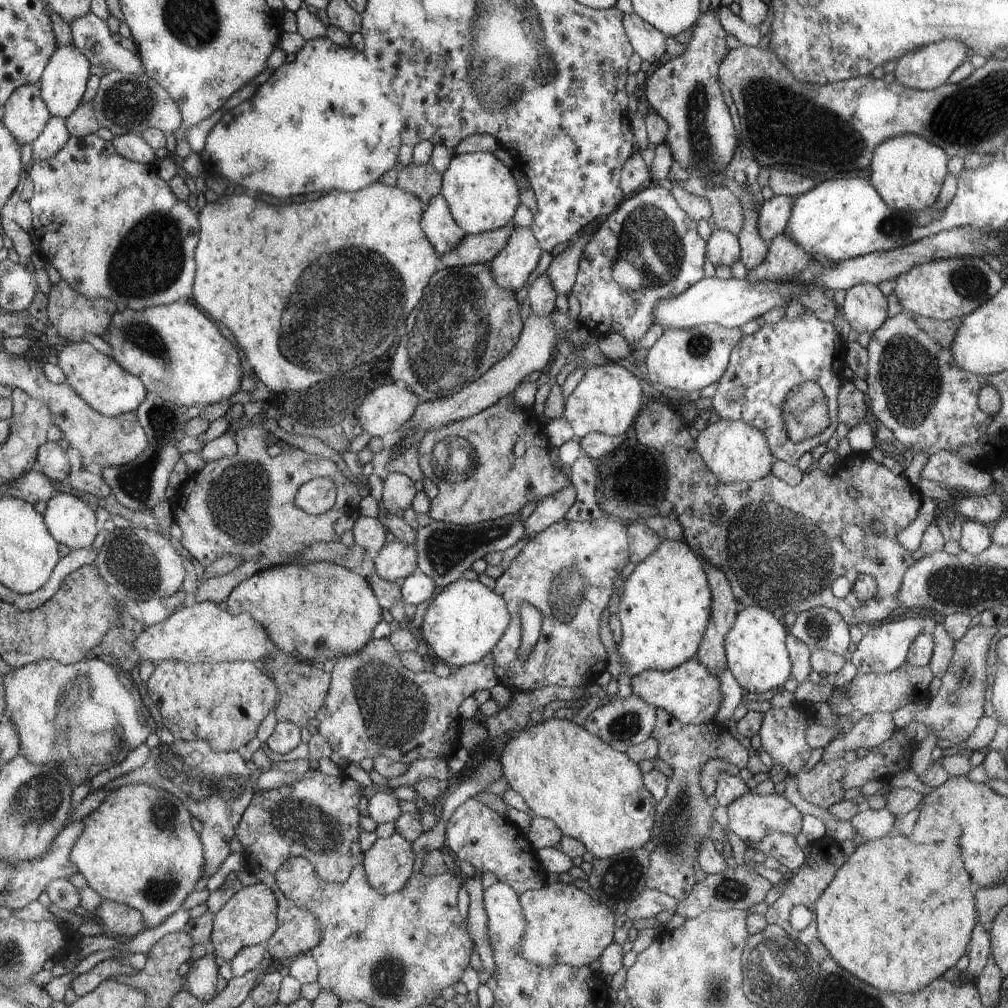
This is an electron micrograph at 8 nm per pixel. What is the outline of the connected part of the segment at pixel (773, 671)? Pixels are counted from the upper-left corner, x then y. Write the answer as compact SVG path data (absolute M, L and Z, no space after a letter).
M748 606L737 616L734 626L726 637L727 670L732 672L738 685L744 692L748 692L750 697L764 698L764 694L778 690L790 678L790 651L787 649L787 644L784 644L786 634L788 632L784 628L784 624L767 609Z

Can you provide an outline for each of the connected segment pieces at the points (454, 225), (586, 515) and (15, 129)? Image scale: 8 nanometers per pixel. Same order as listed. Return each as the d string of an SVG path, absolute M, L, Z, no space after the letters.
M439 193L428 204L424 214L424 231L432 236L432 244L440 248L440 255L454 251L466 238L465 230L455 221L446 198Z
M581 455L569 468L570 480L576 488L576 502L563 519L575 522L601 520L606 514L599 508L596 489L596 466L587 455Z
M38 85L18 88L5 108L3 122L12 130L12 135L19 144L34 142L51 118Z

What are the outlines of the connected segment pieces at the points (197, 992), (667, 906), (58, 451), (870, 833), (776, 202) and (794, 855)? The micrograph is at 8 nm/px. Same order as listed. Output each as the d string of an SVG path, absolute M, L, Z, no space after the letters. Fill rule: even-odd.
M211 951L200 960L190 961L183 974L188 986L188 993L198 1001L213 1000L217 991L219 966Z
M646 888L638 898L630 902L627 918L632 921L650 919L660 912L675 910L678 904L679 901L669 895Z
M46 442L37 452L36 469L43 473L50 481L65 482L71 469L70 460L62 442Z
M865 806L856 814L850 824L856 829L856 833L864 837L866 841L873 841L886 837L894 829L896 818L886 808L872 810Z
M775 195L764 200L759 211L759 230L768 245L776 236L786 232L796 198Z
M772 833L762 838L760 843L752 843L750 847L759 850L766 857L774 857L789 869L790 874L800 869L808 858L797 844L795 837L783 833Z

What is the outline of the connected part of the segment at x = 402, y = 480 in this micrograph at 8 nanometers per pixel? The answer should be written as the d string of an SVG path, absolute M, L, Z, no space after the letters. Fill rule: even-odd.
M388 473L384 482L381 506L388 512L396 512L399 508L411 508L417 491L415 483L408 476L400 473Z

